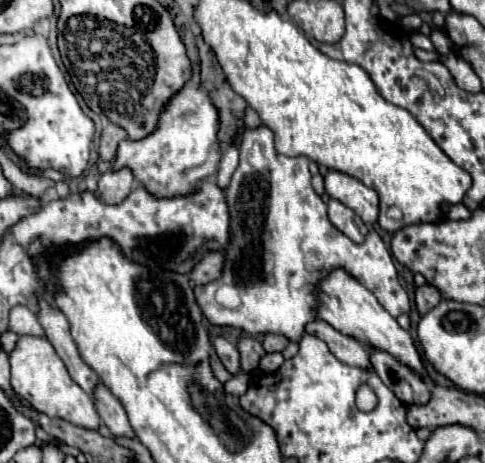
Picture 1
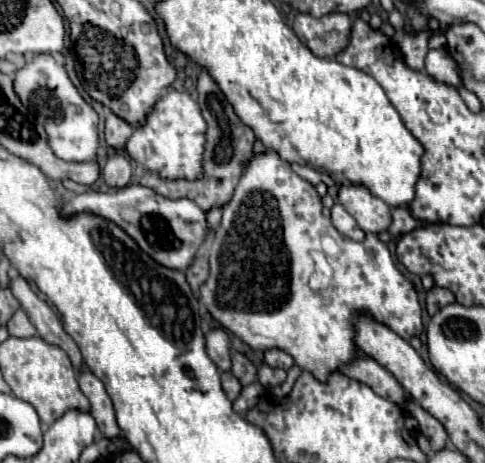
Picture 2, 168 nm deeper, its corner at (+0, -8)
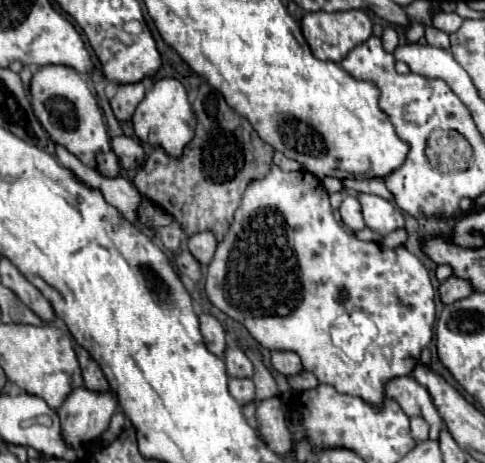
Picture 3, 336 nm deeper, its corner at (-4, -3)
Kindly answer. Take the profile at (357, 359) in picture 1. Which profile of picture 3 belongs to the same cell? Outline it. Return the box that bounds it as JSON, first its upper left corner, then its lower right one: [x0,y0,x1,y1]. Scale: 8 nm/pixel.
[386,377,444,439]

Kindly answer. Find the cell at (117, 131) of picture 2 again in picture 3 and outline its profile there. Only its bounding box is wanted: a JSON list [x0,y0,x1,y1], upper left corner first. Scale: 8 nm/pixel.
[110,83,144,121]

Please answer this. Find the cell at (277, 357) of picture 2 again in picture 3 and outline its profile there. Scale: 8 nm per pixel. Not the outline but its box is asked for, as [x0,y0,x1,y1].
[272,351,304,377]

